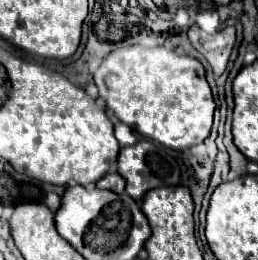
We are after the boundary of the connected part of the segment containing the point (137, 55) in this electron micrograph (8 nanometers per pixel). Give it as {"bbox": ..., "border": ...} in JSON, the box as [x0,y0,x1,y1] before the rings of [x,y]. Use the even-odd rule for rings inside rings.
{"bbox":[94,46,214,150],"border":[[[162,46],[122,48],[104,58],[94,72],[94,84],[106,108],[112,110],[118,120],[166,148],[186,150],[202,144],[210,134],[214,100],[204,68],[196,58],[178,56]]]}

